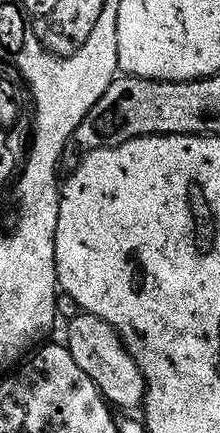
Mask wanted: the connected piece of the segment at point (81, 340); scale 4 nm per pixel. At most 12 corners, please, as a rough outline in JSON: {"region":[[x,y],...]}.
{"region":[[77,313],[66,345],[113,407],[148,391],[115,328]]}

